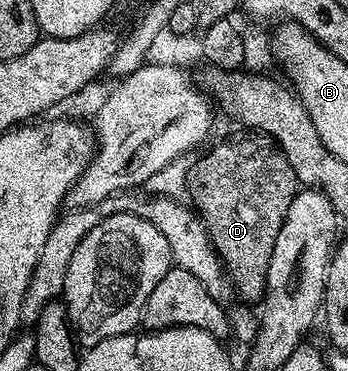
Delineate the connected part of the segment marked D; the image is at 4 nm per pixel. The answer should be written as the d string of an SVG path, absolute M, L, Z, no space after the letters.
M248 133L232 137L204 154L187 174L187 194L202 218L214 249L222 260L239 300L257 304L266 292L267 269L276 236L292 203L294 177L286 161L276 153L278 145L268 139L264 145L250 145Z

